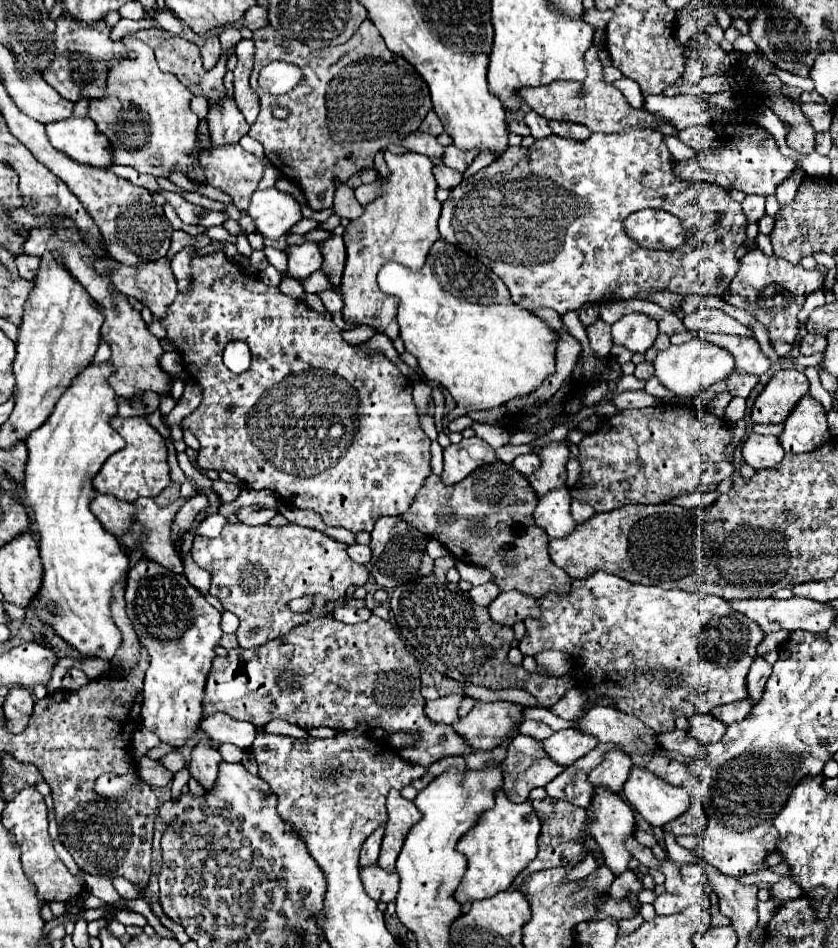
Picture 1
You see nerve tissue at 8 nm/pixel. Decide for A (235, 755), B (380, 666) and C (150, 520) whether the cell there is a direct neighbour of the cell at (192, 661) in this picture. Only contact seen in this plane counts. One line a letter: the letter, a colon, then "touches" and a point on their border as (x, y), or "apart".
A: apart
B: touches (204, 686)
C: touches (166, 568)

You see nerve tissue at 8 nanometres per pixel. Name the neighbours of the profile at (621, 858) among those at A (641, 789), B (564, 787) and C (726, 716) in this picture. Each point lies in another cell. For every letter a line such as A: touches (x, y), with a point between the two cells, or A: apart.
A: touches (627, 802)
B: touches (592, 798)
C: apart

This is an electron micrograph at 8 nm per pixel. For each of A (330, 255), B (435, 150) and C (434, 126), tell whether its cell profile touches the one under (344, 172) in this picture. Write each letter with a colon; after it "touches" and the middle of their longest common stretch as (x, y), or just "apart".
A: apart
B: touches (408, 135)
C: touches (424, 118)

